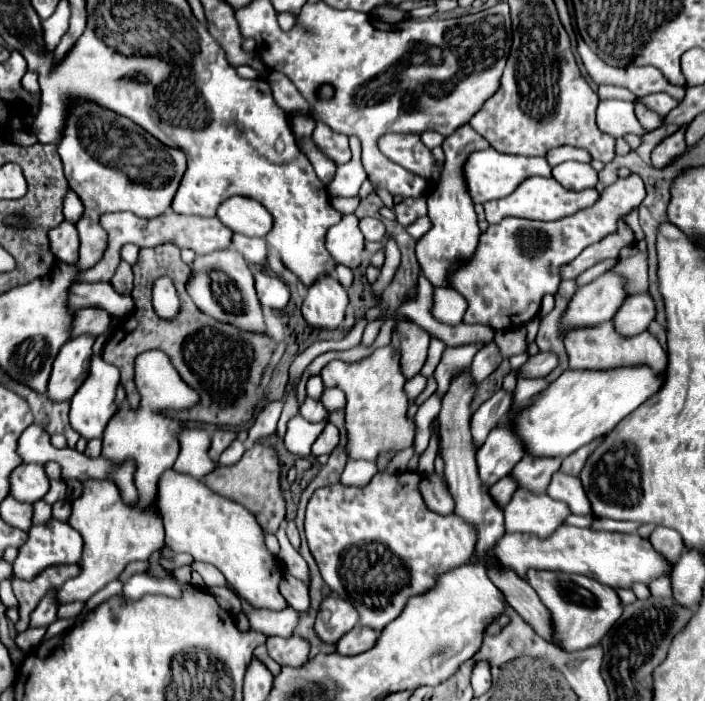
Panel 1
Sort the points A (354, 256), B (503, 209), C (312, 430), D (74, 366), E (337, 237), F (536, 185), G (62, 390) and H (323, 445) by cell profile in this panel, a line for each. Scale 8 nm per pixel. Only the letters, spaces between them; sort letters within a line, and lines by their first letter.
A E
B F
C
D G
H

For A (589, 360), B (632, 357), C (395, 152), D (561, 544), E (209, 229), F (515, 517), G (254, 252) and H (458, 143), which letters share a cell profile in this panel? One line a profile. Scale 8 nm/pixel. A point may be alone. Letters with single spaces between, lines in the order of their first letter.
A B
C
D
E
F
G
H

